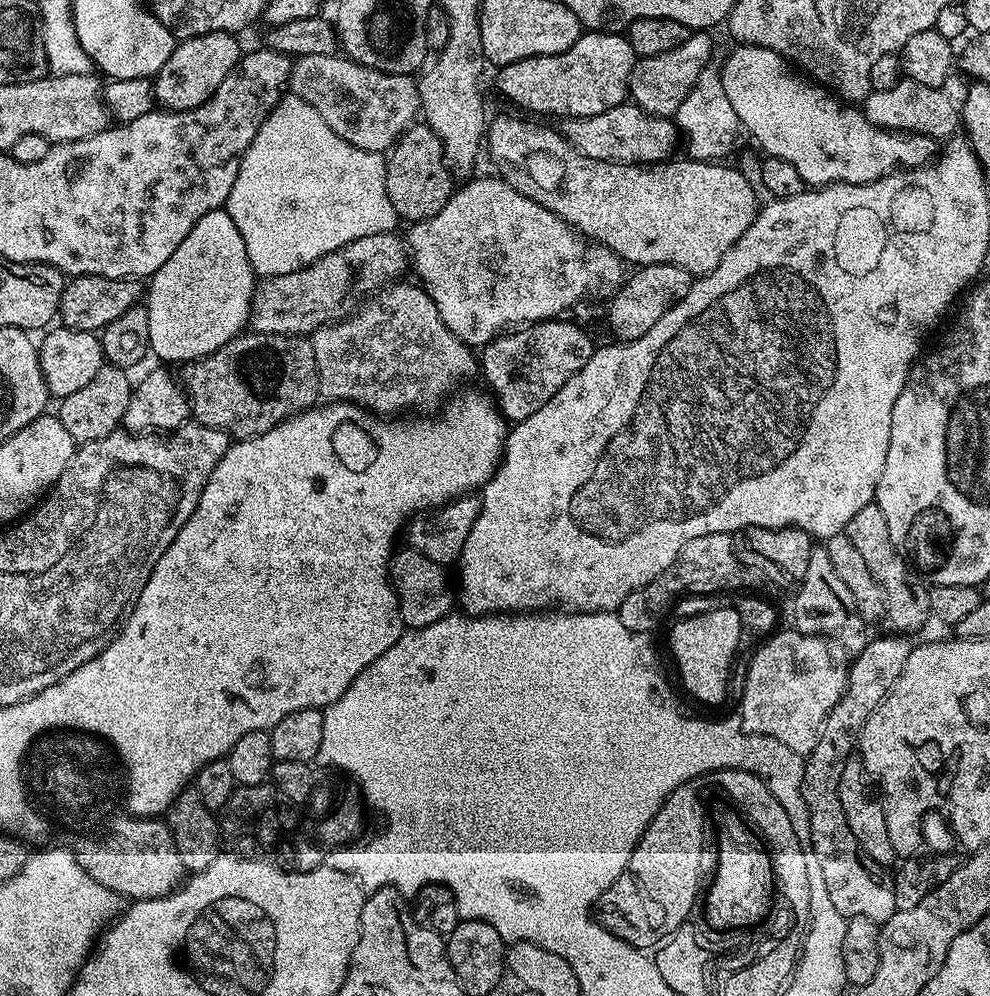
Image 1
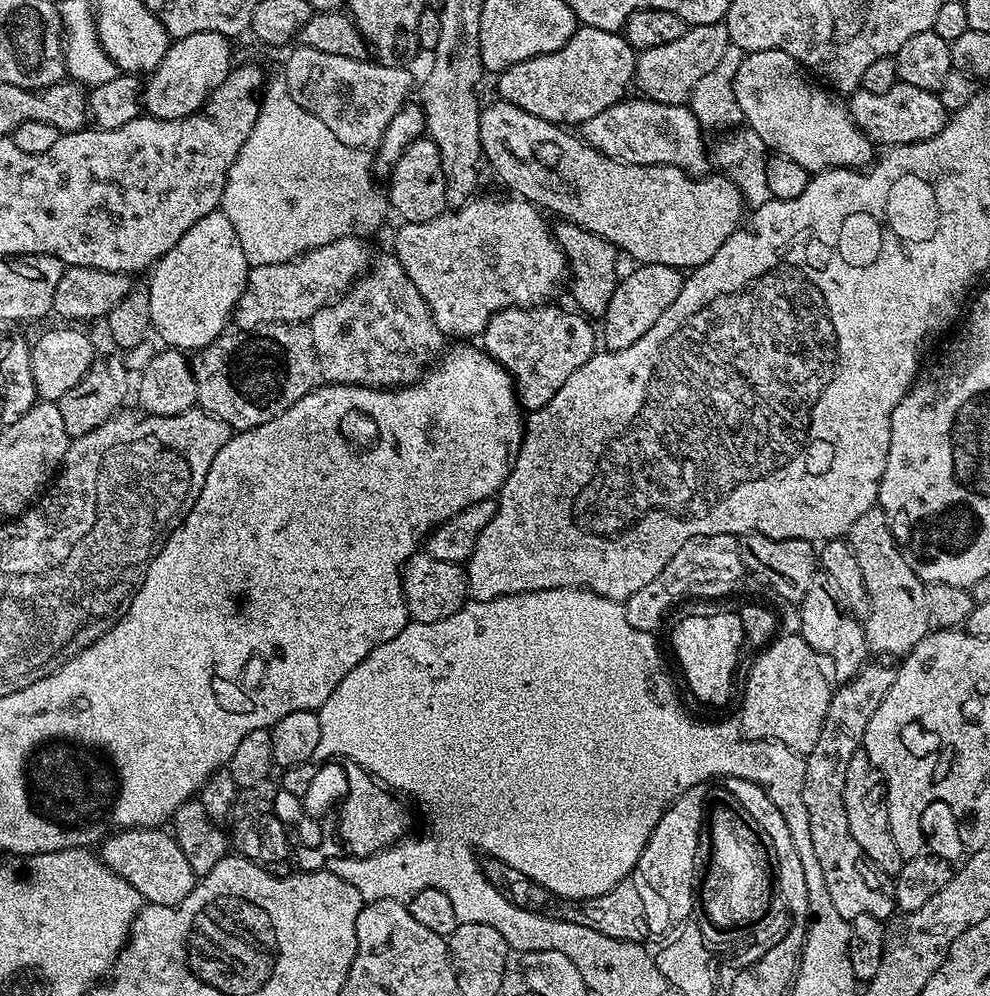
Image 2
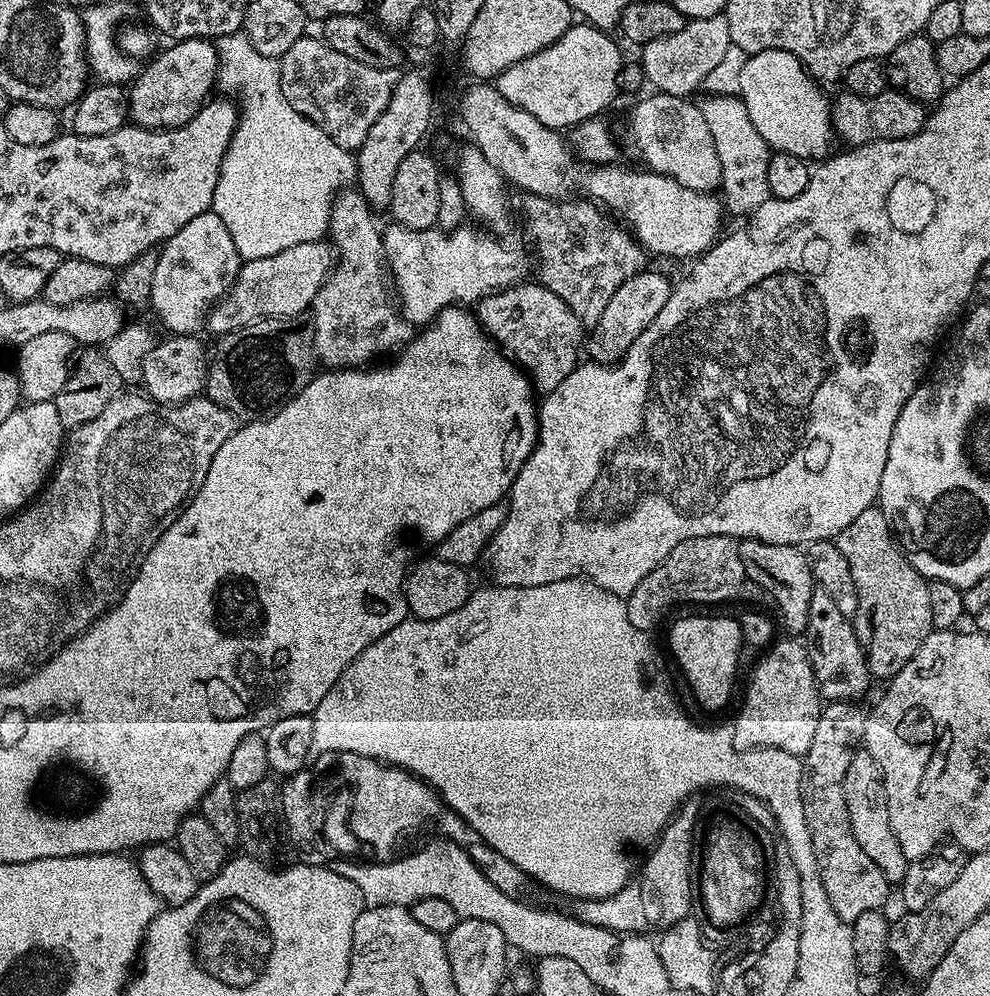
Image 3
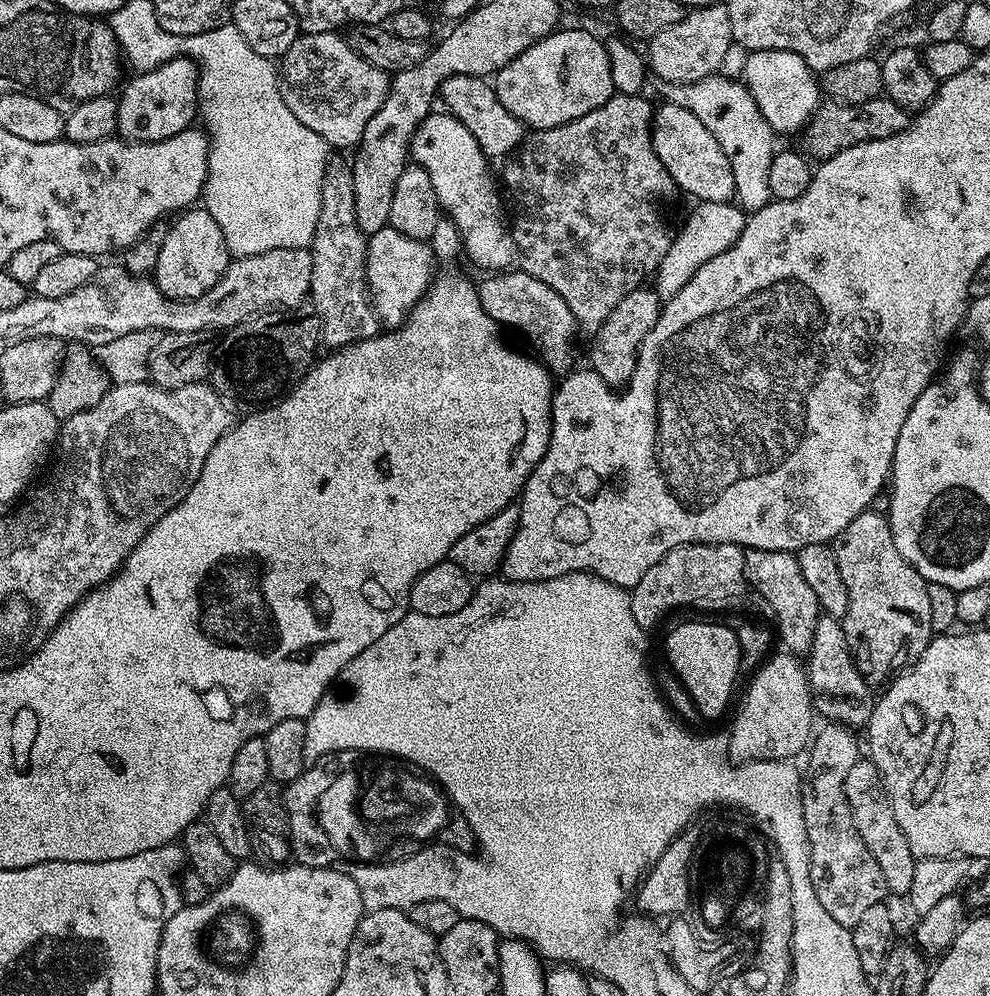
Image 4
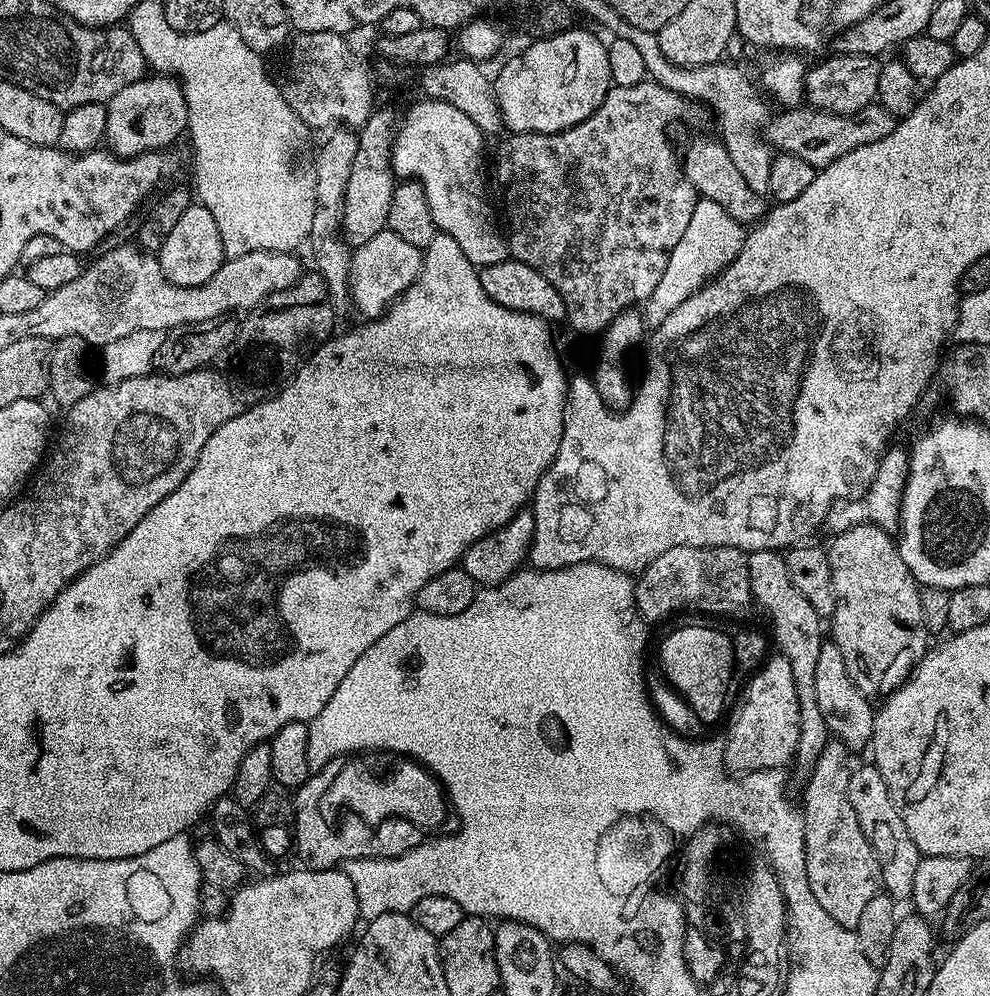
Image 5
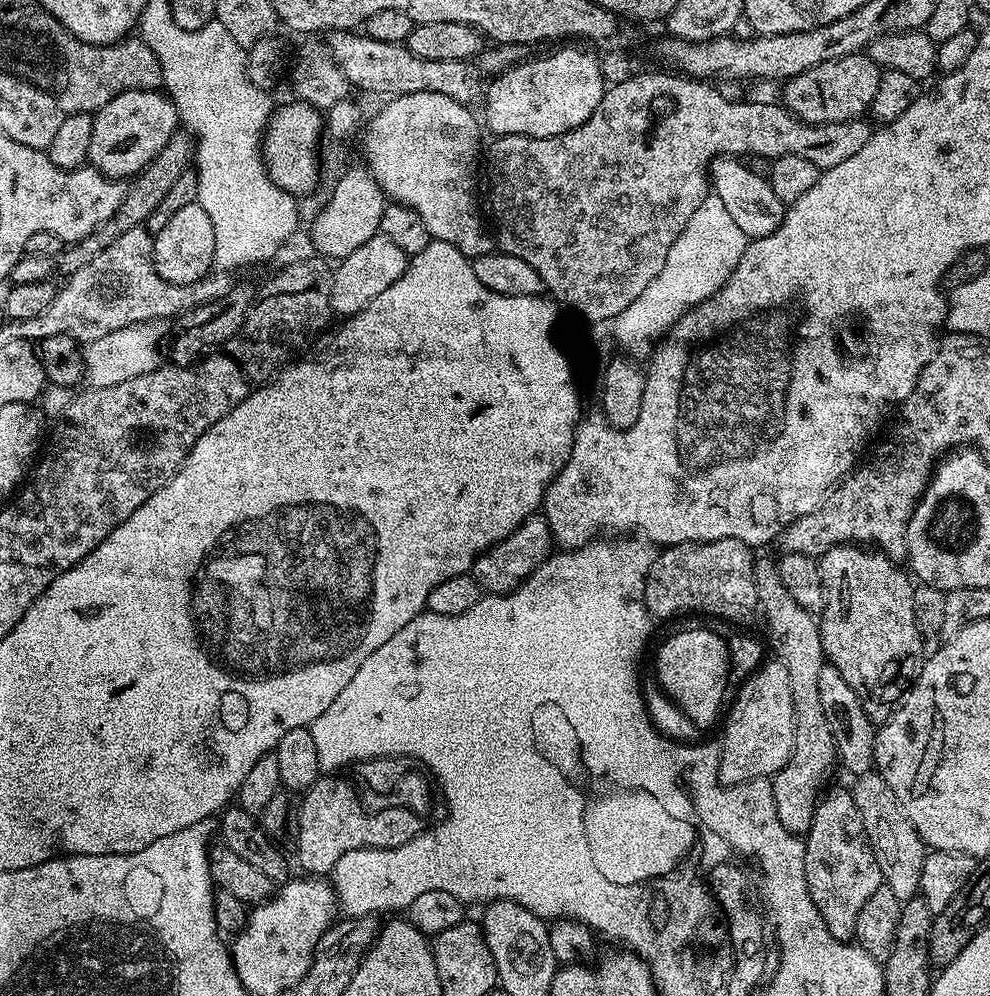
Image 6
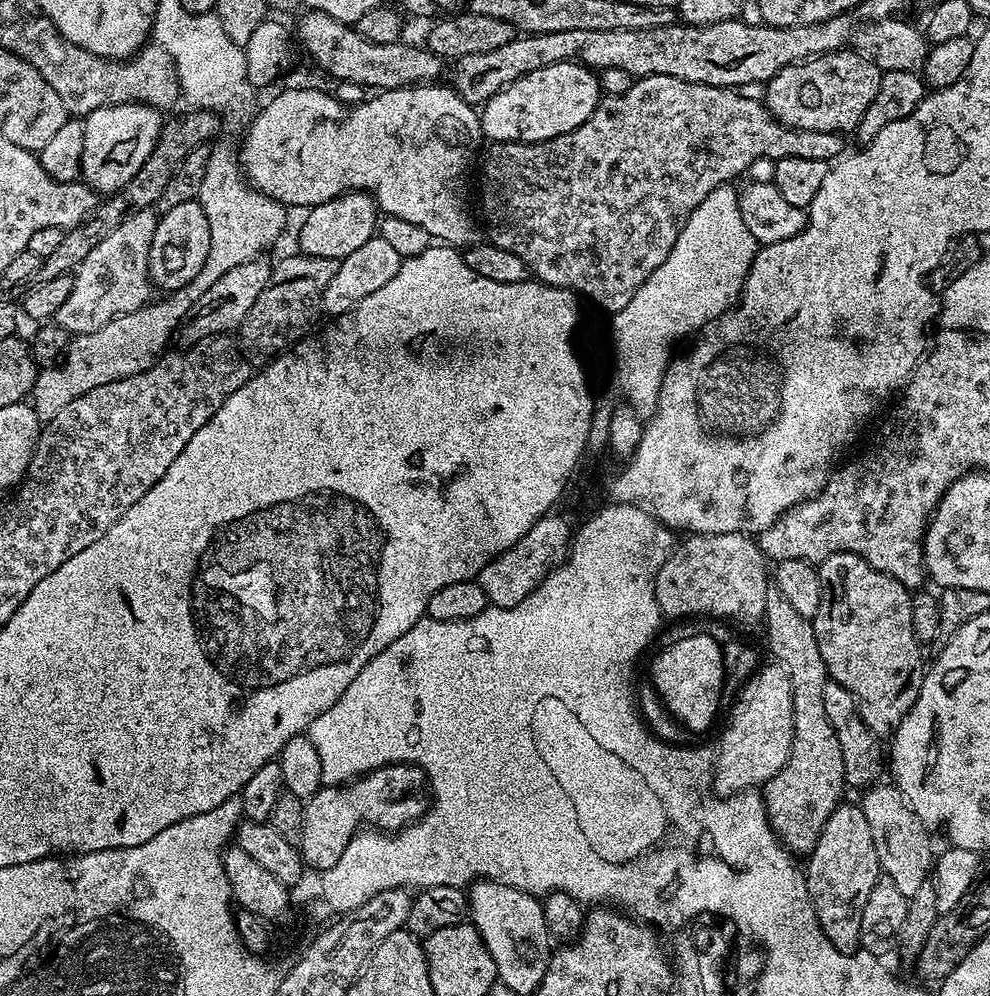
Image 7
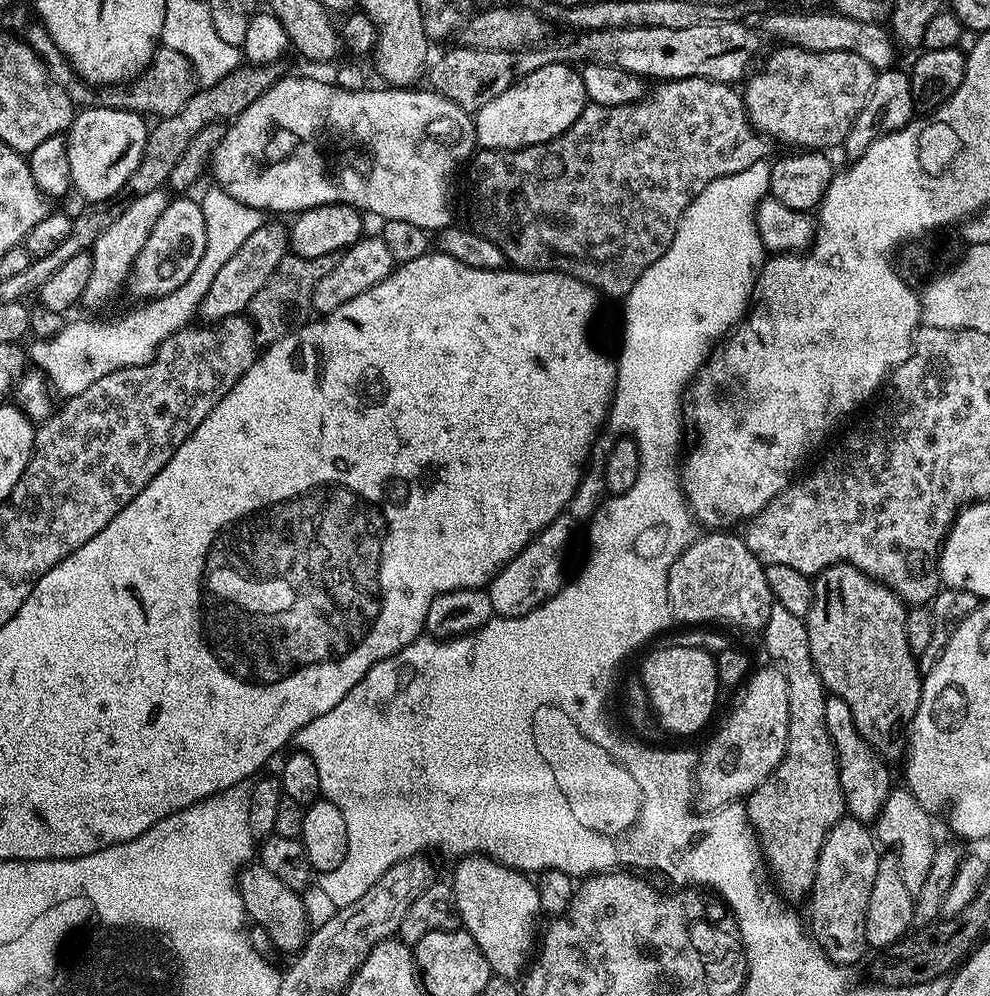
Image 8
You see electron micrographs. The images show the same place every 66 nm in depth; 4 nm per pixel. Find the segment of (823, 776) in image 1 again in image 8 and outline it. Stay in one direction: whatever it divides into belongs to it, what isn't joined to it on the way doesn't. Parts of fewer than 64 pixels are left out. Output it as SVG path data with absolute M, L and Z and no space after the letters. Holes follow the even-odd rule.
M845 815L838 823L828 831L828 837L824 840L824 845L820 851L818 858L818 866L816 867L816 877L810 889L810 897L812 896L812 924L810 920L810 931L812 936L818 942L818 946L823 950L830 959L841 966L856 966L856 963L863 958L864 952L868 948L866 942L866 906L870 902L870 890L874 886L874 874L878 874L878 862L880 861L881 853L878 849L877 841L874 839L874 832L871 827L863 820L855 820L853 816Z

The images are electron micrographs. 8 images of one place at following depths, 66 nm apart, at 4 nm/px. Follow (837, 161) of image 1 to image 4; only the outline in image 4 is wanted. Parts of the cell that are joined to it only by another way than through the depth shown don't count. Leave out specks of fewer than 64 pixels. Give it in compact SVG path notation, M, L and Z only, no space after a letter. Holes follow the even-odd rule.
M754 52L744 64L742 81L759 104L762 116L776 134L797 133L813 111L812 80L804 60L793 52Z

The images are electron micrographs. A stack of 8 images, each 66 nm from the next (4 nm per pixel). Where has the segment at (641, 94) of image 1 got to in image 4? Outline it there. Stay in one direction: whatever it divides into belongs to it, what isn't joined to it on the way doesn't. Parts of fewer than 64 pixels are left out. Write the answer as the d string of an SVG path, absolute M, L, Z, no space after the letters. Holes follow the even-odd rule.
M709 2L704 8L685 11L682 22L674 22L674 26L658 30L658 34L647 41L646 48L647 67L653 77L657 76L657 81L688 84L719 73L724 68L728 51L734 48L727 3Z

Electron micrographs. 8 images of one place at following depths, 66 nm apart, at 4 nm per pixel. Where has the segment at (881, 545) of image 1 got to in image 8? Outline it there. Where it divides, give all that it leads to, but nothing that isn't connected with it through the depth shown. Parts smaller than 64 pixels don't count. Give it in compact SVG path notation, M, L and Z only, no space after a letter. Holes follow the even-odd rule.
M832 564L822 570L814 580L814 606L806 618L810 638L810 658L822 678L825 689L831 695L842 698L854 714L854 726L866 738L875 752L885 758L901 755L902 737L911 725L920 701L922 673L918 657L906 642L906 618L908 608L896 593L885 584L879 584L853 564Z

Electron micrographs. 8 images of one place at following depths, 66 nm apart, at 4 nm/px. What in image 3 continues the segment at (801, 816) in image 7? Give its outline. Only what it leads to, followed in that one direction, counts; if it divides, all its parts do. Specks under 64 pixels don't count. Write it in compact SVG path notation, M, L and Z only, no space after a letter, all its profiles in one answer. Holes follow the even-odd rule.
M740 540L740 553L747 579L757 580L768 591L768 596L776 603L785 626L792 631L789 633L803 633L808 626L810 598L814 591L807 555L795 544L771 544L761 540Z

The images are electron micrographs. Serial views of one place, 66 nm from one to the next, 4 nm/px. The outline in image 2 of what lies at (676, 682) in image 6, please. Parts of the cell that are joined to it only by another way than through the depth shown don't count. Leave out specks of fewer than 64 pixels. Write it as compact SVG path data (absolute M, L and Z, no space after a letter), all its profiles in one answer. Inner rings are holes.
M739 611L704 612L701 616L684 616L672 628L672 652L684 671L684 680L692 696L700 704L724 704L732 696L732 679L736 676L736 663L740 660L740 648L745 647L742 618Z

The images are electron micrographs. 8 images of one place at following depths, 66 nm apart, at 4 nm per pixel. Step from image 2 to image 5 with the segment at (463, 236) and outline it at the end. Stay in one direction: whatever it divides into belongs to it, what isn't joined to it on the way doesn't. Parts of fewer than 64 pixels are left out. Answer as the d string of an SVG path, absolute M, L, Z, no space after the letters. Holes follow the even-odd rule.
M382 231L374 234L370 242L362 242L351 253L348 261L348 294L361 317L379 318L387 312L396 297L401 296L420 275L421 249L410 246L398 234Z

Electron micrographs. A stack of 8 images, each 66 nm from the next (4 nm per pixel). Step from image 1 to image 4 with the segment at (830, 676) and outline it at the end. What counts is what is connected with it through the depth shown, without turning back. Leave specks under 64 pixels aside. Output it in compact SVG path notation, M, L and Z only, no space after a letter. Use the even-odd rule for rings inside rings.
M787 650L769 655L755 671L732 720L732 737L727 737L728 758L737 765L751 760L792 760L809 747L814 732L814 701L806 668Z

